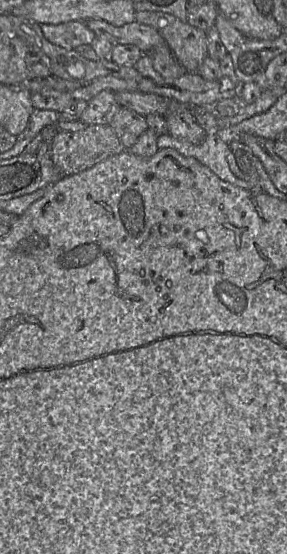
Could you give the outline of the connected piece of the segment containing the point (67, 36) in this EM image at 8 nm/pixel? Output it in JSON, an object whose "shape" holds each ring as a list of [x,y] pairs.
{"shape":[[[69,21],[58,25],[42,24],[40,28],[47,40],[66,50],[91,45],[96,37],[84,21]]]}

